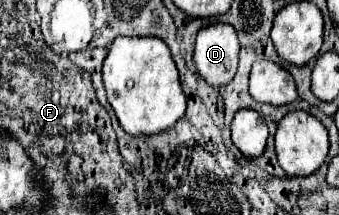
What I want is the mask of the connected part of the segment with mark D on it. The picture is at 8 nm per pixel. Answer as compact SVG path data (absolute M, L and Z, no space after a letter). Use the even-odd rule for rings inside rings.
M209 24L195 38L193 62L209 86L227 86L237 72L239 40L231 24Z

